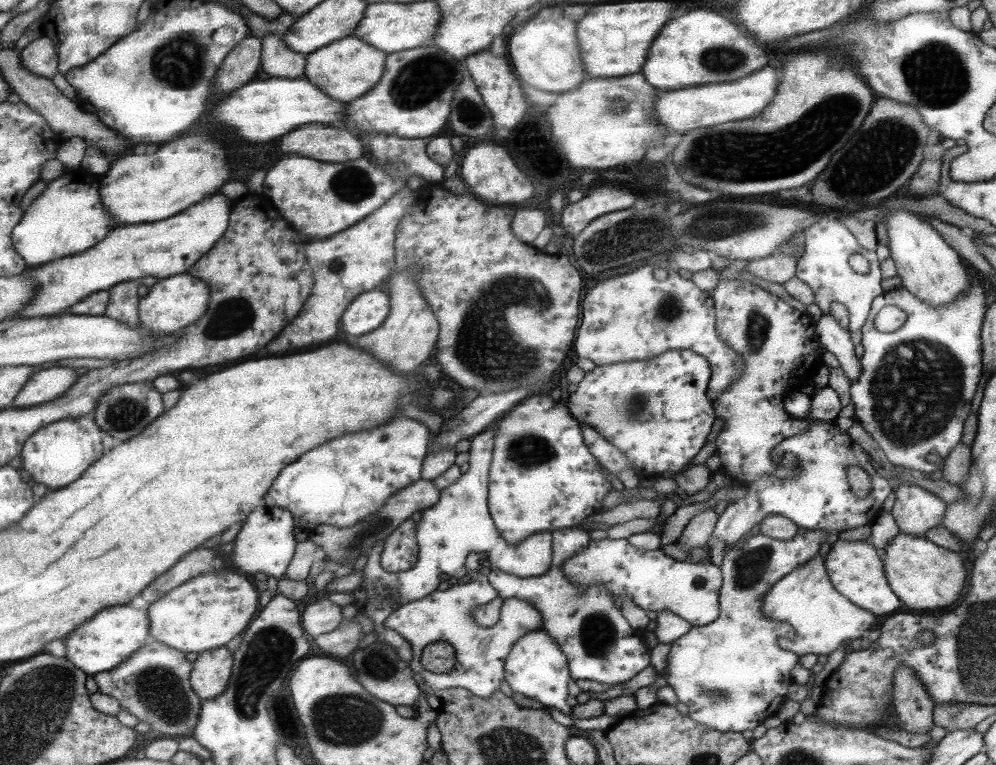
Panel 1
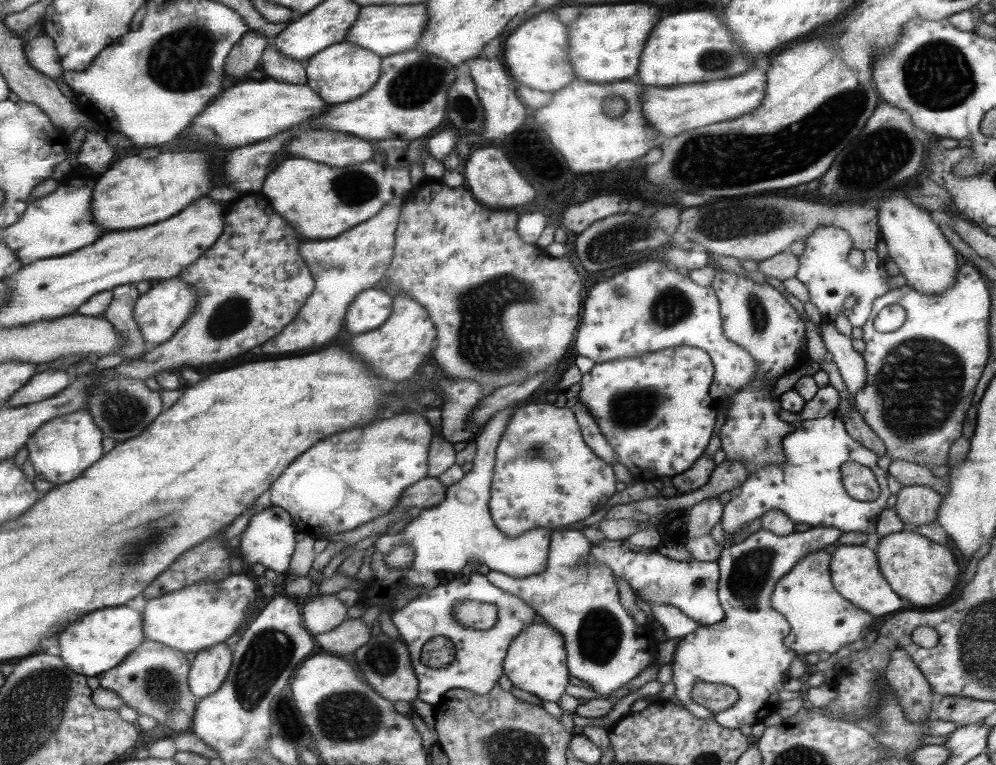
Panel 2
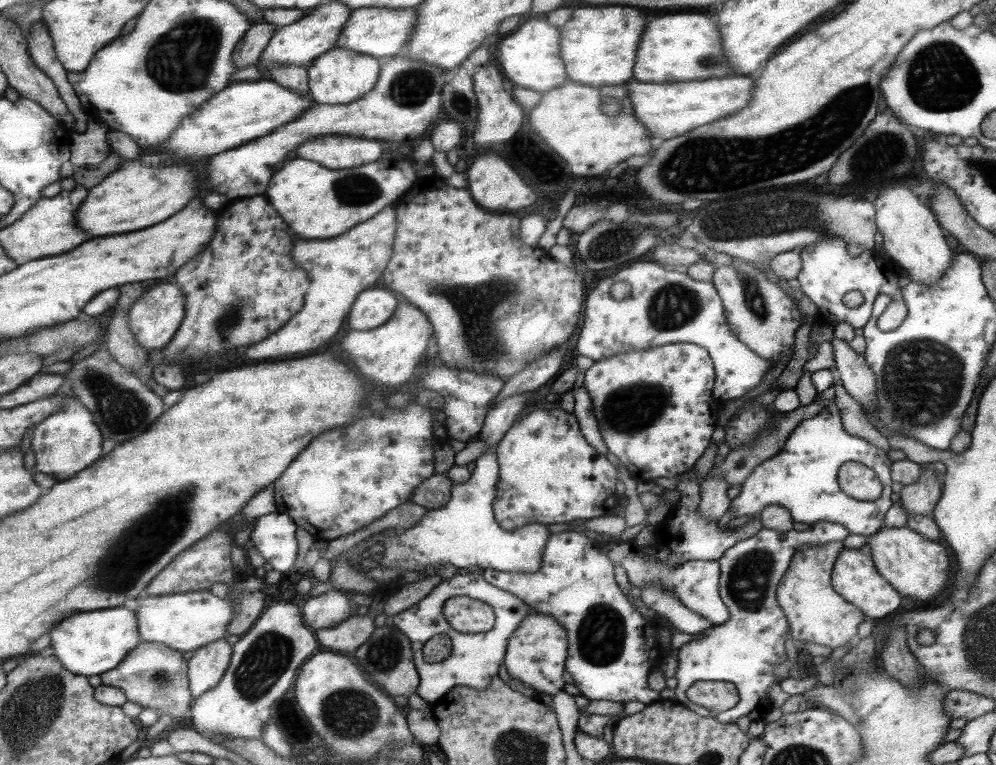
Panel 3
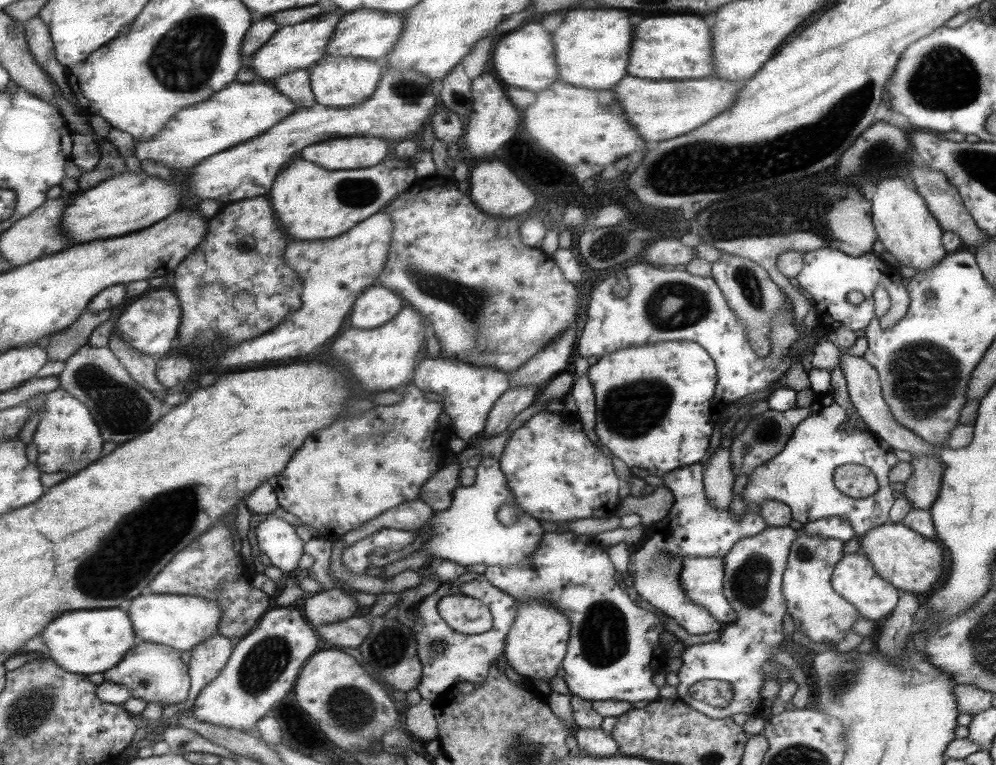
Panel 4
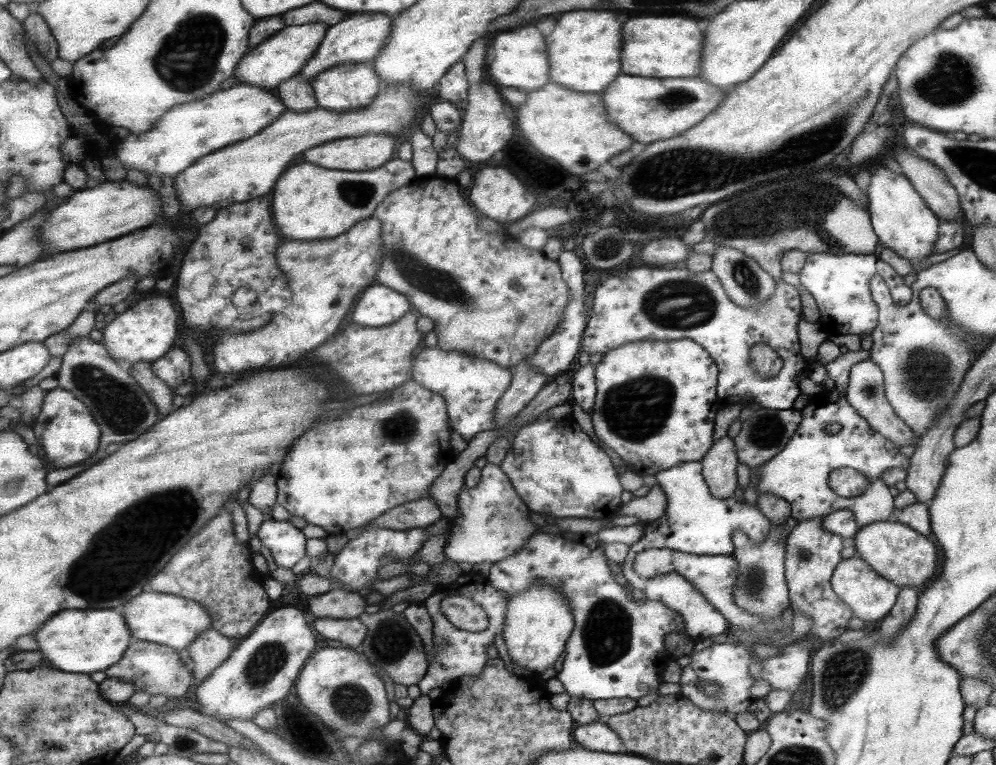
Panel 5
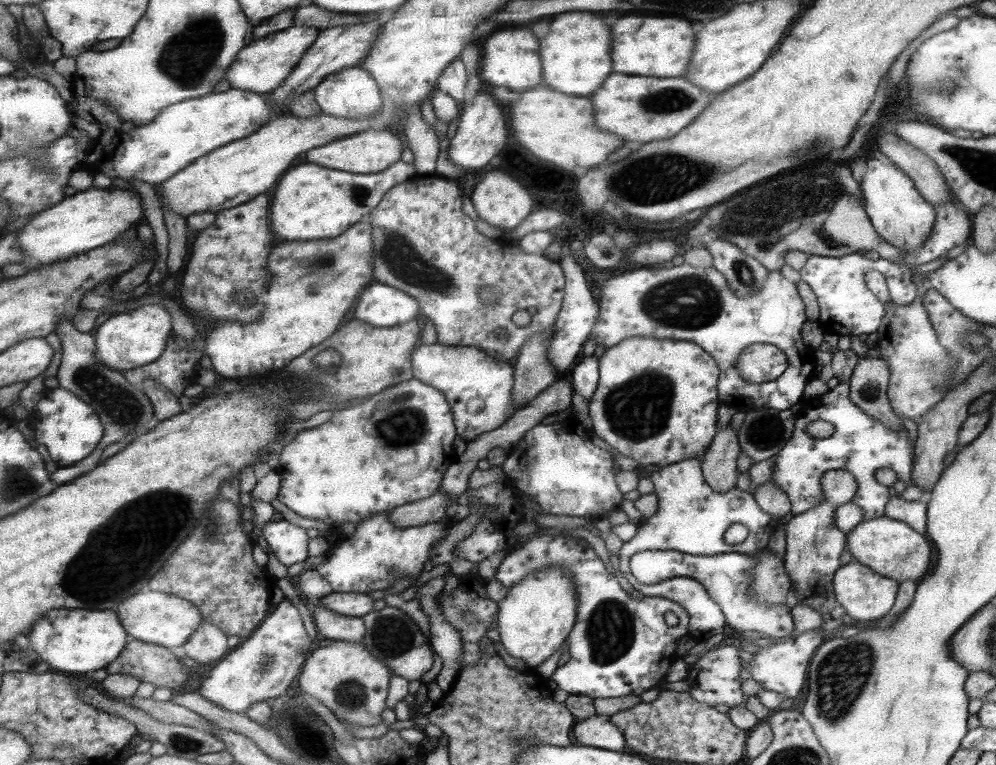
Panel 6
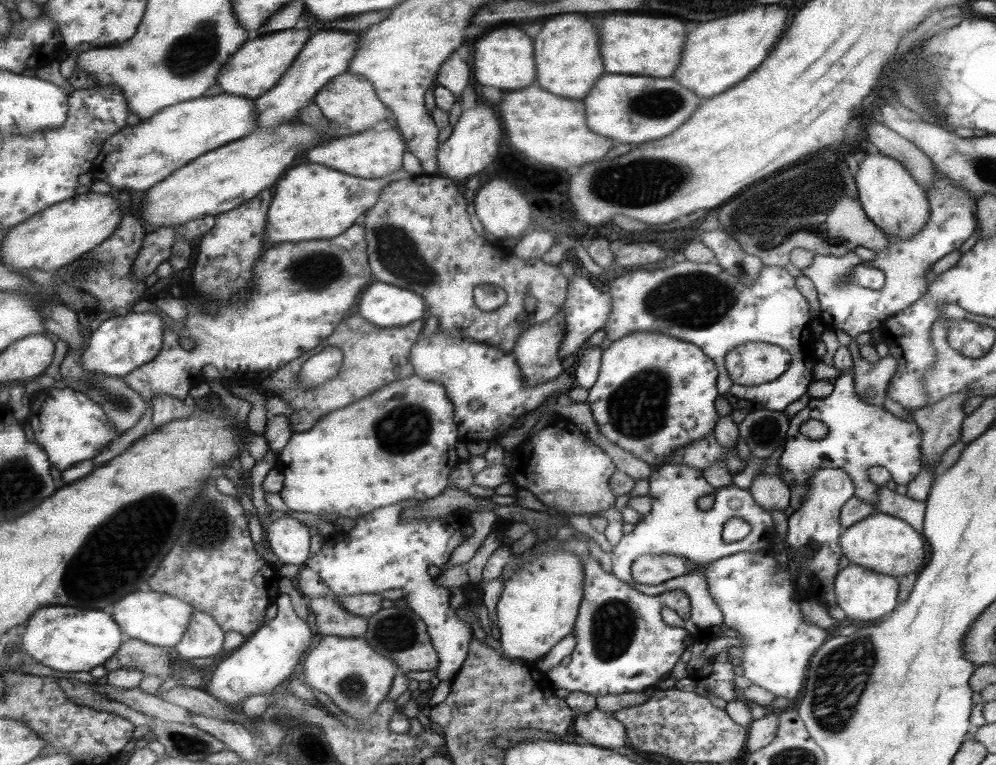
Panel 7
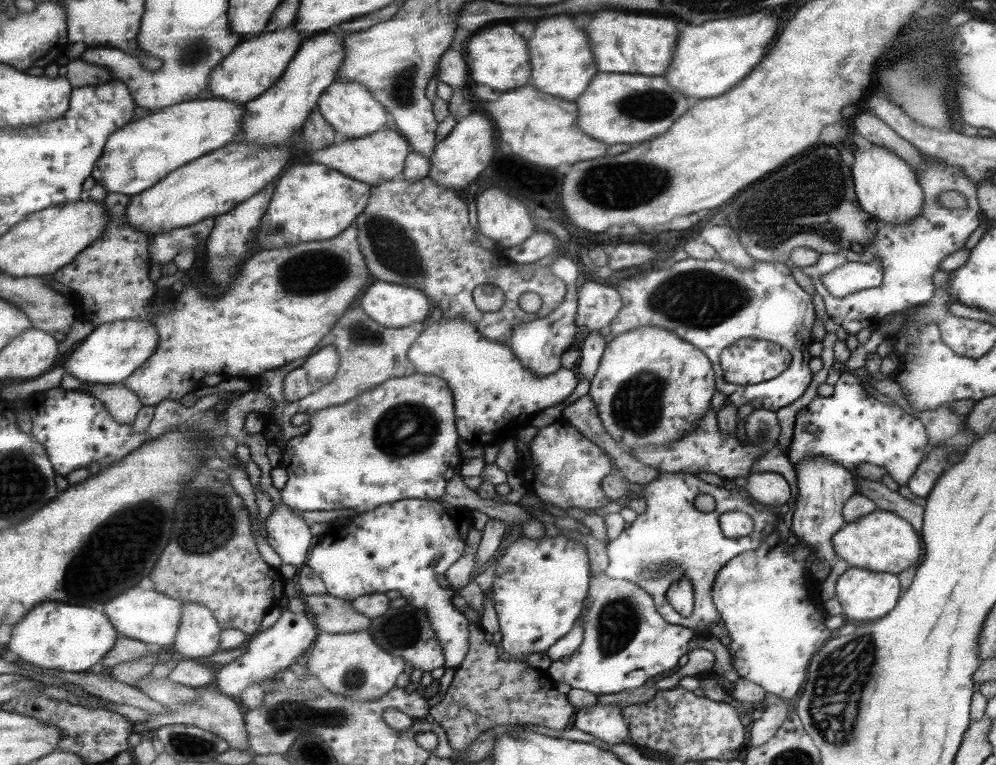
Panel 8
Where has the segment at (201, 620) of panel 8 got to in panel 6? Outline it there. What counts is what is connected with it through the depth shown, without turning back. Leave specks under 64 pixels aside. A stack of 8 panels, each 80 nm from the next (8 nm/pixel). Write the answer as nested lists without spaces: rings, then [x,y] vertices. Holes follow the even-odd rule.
[[[202,620],[198,630],[182,646],[185,656],[189,656],[191,660],[195,660],[201,666],[217,662],[227,652],[225,635],[226,633],[215,625]]]

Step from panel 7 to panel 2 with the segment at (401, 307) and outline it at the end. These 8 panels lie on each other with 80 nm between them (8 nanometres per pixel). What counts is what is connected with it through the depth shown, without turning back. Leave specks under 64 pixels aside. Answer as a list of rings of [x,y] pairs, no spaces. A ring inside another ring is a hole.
[[[385,288],[362,291],[347,307],[347,318],[343,320],[345,330],[351,334],[361,334],[379,328],[389,318],[393,310],[391,305],[391,295],[385,294]]]

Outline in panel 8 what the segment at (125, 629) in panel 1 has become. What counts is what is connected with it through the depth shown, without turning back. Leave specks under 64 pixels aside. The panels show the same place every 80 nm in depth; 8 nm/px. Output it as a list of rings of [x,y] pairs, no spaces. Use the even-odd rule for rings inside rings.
[[[61,602],[39,604],[39,608],[31,610],[29,616],[13,630],[9,650],[15,652],[19,659],[47,670],[73,673],[89,673],[95,664],[101,663],[114,650],[122,636],[105,612]]]

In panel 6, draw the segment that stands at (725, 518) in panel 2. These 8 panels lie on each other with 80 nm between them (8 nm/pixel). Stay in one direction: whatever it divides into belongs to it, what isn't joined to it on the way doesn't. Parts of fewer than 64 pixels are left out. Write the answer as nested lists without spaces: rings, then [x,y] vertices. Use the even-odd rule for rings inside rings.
[[[838,382],[836,387],[828,389],[826,393],[810,399],[804,399],[800,409],[795,412],[796,419],[792,437],[785,443],[785,446],[775,455],[775,460],[771,472],[770,482],[779,490],[782,490],[790,501],[790,514],[797,516],[801,512],[815,508],[822,502],[822,484],[820,483],[823,473],[835,470],[845,470],[858,482],[858,490],[849,502],[858,506],[862,510],[862,520],[879,518],[886,514],[886,504],[890,499],[887,493],[887,486],[879,484],[875,479],[875,472],[879,468],[888,468],[897,474],[897,479],[906,485],[911,479],[911,467],[913,467],[914,452],[907,441],[907,432],[902,426],[896,428],[885,428],[880,420],[875,420],[872,416],[867,416],[865,412],[852,403],[849,399],[850,385],[848,382]],[[813,420],[825,420],[833,425],[834,431],[827,438],[815,438],[805,433],[803,428],[813,422]]]

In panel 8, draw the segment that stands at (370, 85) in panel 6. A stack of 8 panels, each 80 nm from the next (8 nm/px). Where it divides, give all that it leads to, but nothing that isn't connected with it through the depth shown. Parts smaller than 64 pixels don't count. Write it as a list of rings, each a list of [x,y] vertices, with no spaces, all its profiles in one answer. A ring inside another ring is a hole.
[[[333,81],[321,95],[318,96],[317,110],[333,127],[339,139],[354,139],[375,132],[387,118],[385,108],[375,100],[370,90],[355,81]]]

